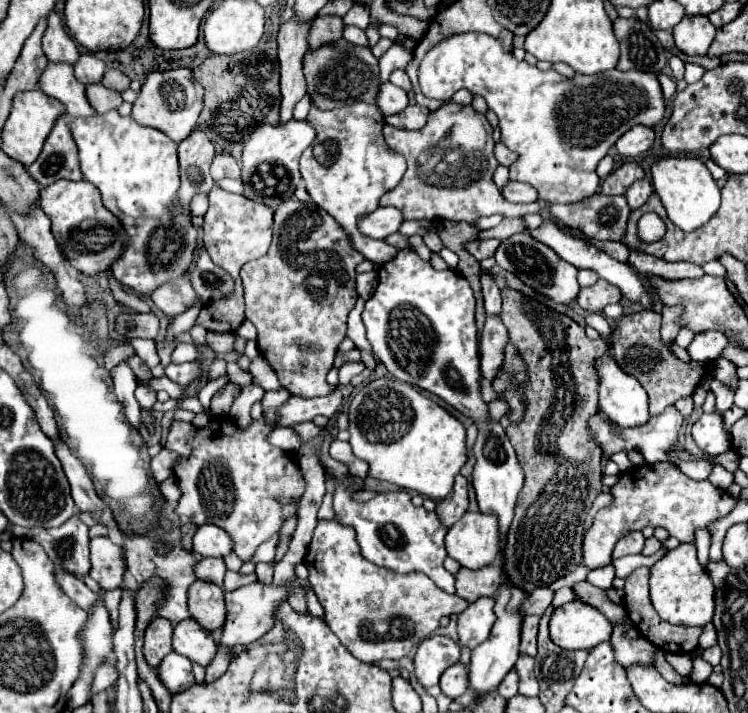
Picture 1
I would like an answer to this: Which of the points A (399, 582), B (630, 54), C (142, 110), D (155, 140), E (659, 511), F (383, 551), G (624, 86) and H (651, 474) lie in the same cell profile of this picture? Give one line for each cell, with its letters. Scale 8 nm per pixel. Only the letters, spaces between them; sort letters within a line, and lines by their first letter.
A
B
C
D
E H
F
G

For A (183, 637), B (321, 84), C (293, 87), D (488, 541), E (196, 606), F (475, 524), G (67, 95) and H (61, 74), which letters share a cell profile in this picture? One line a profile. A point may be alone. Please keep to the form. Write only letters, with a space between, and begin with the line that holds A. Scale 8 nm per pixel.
A
B
C
D F
E
G H

